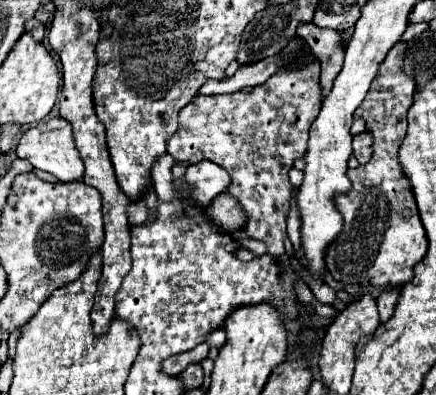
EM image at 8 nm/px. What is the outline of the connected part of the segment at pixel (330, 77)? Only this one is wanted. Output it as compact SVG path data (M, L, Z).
M302 24L298 28L298 36L306 44L310 44L312 52L318 56L318 62L322 66L320 86L322 86L322 98L324 98L332 90L332 82L342 70L342 62L344 62L344 50L338 44L340 32L328 32L328 28L316 28L314 24Z

